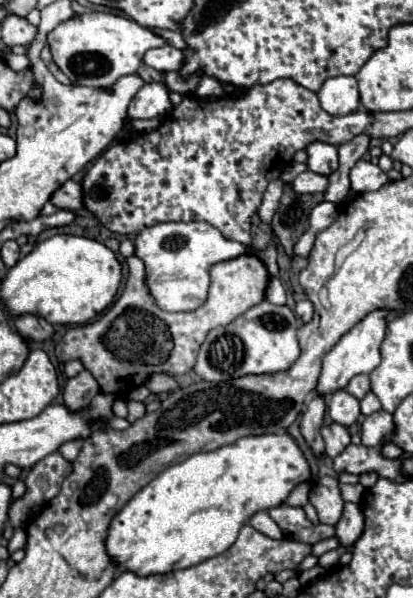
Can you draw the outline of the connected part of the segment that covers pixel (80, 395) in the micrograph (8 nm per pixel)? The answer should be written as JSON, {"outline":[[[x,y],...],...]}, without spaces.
{"outline":[[[81,371],[77,377],[67,381],[63,389],[63,403],[71,413],[81,413],[91,405],[97,393],[99,393],[99,387],[93,375],[89,371]]]}

